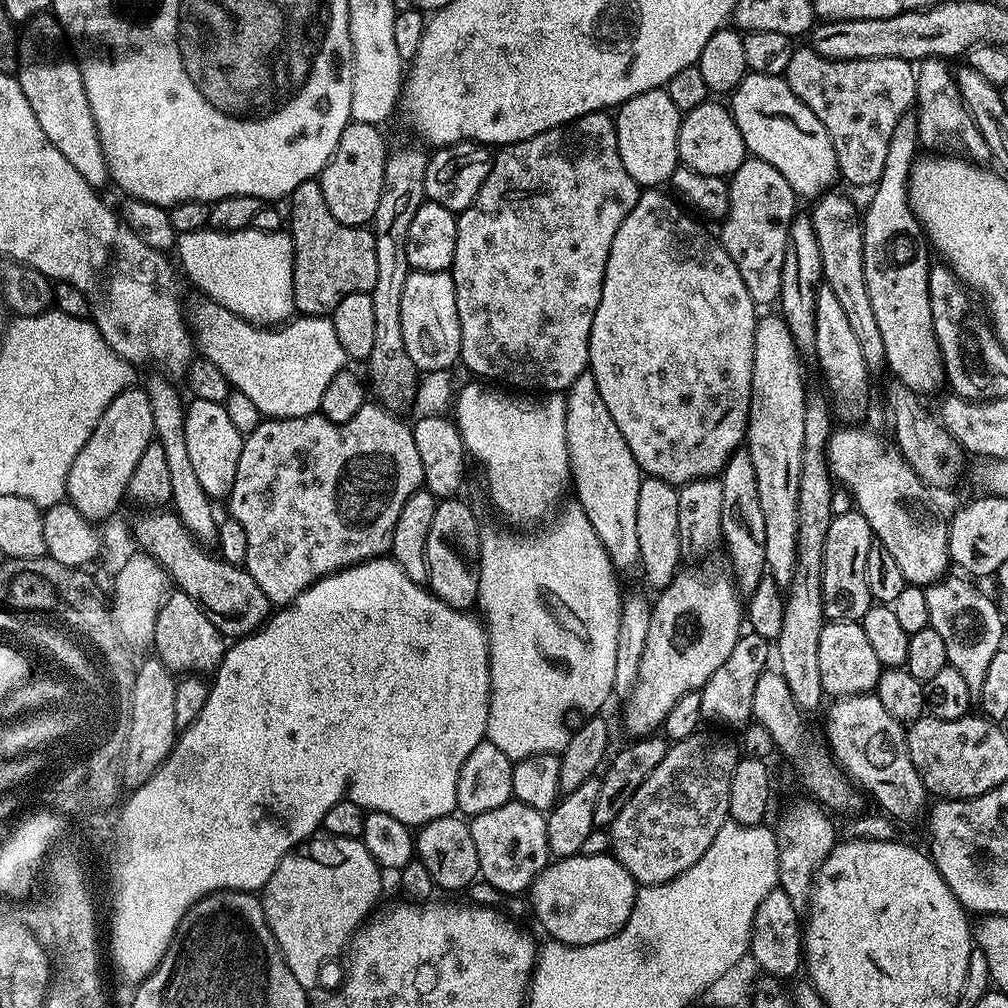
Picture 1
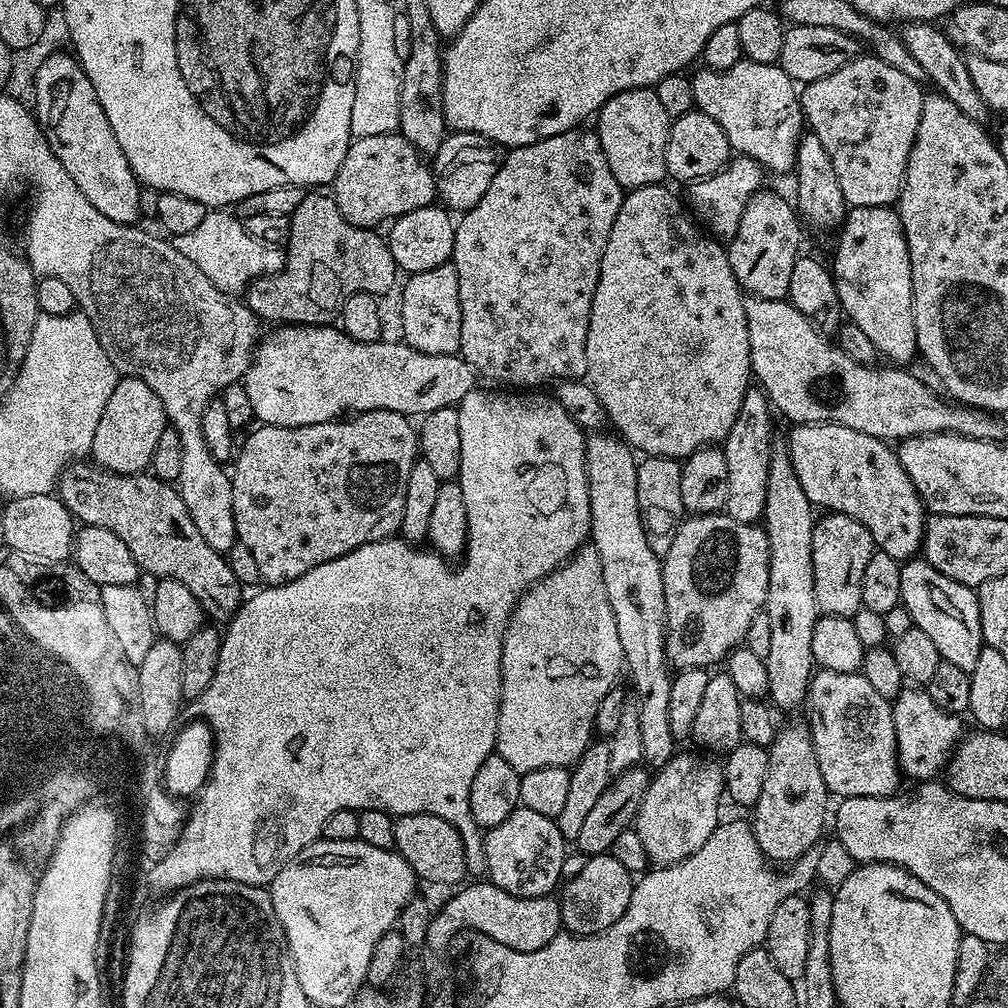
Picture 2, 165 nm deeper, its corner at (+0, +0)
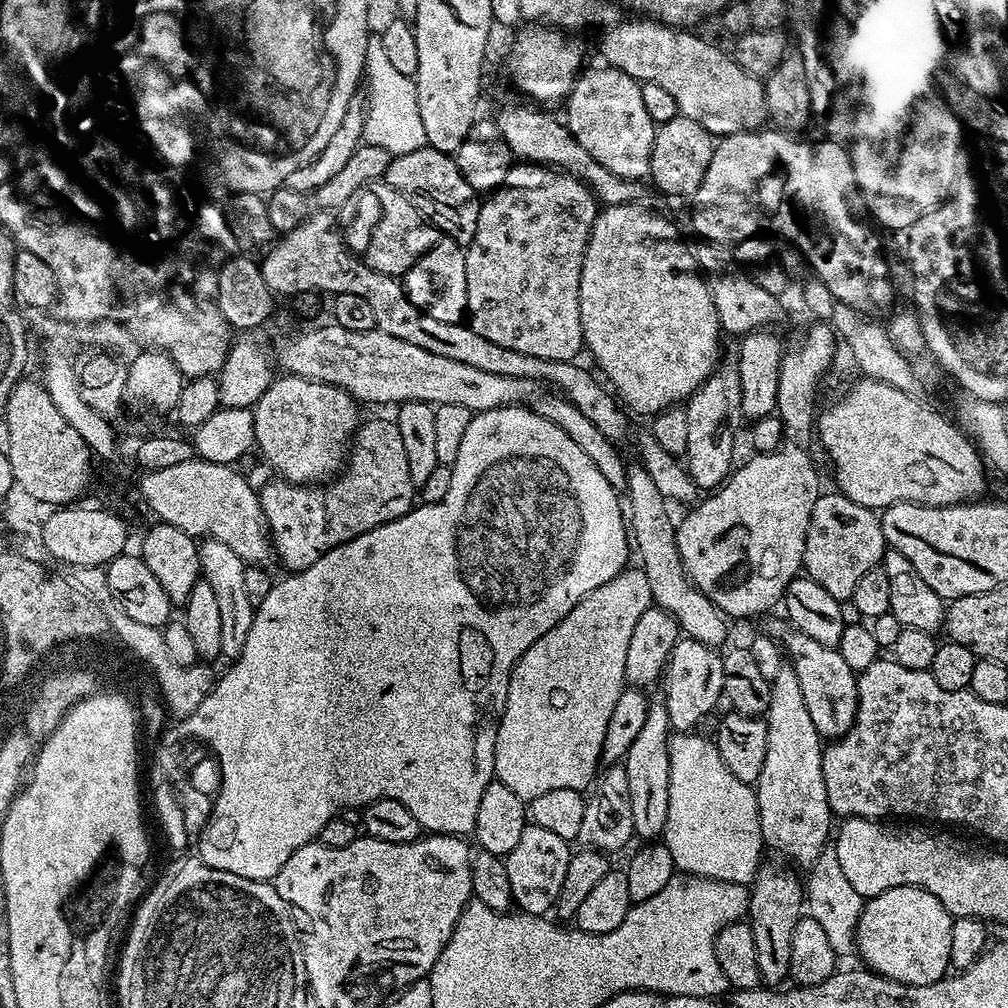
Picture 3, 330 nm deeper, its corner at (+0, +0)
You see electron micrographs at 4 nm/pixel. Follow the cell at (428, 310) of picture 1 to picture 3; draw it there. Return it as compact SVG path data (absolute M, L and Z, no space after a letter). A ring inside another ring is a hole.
M442 238L410 270L402 277L404 293L408 300L430 318L438 318L438 322L461 323L468 311L468 295L466 294L466 258L465 249L451 238Z

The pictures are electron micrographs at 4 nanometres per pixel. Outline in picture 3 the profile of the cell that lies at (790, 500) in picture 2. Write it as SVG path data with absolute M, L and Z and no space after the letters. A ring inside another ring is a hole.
M783 666L770 683L772 697L766 713L766 762L755 789L760 832L768 832L772 844L789 847L809 862L816 862L824 848L826 830L820 824L808 824L818 821L820 816L832 818L834 814L828 804L828 791L822 774L822 739L806 708L795 669Z

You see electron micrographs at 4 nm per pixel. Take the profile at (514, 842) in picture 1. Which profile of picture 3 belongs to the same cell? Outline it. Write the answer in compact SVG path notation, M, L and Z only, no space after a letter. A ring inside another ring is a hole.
M529 823L522 830L522 836L518 838L514 848L503 857L504 873L512 891L512 902L521 913L544 916L555 909L562 882L566 882L569 855L569 841L558 838L558 834L542 830L542 826L533 823Z

